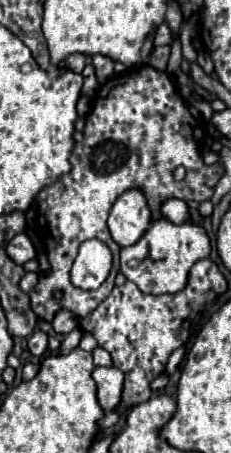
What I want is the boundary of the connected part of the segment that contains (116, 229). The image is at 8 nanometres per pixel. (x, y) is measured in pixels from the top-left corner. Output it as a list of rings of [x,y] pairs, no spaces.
[[[130,188],[114,202],[108,218],[108,228],[114,242],[118,242],[120,246],[132,246],[134,242],[138,242],[138,238],[142,238],[150,222],[152,212],[144,192]]]

